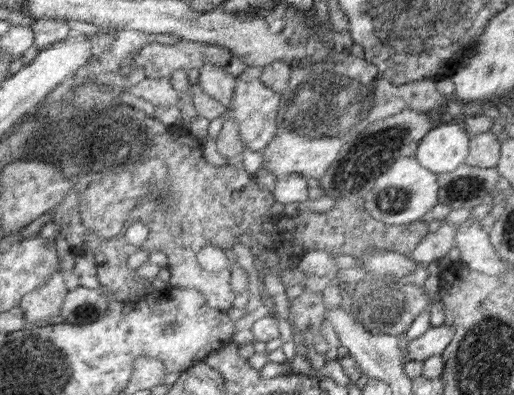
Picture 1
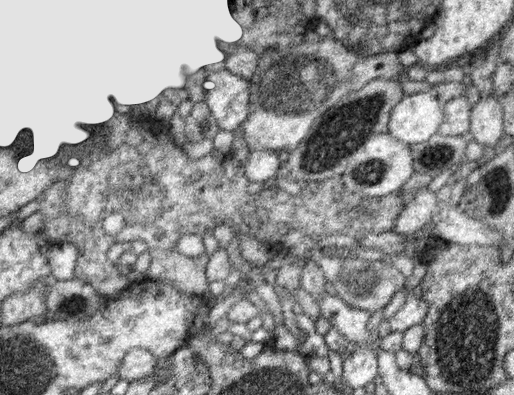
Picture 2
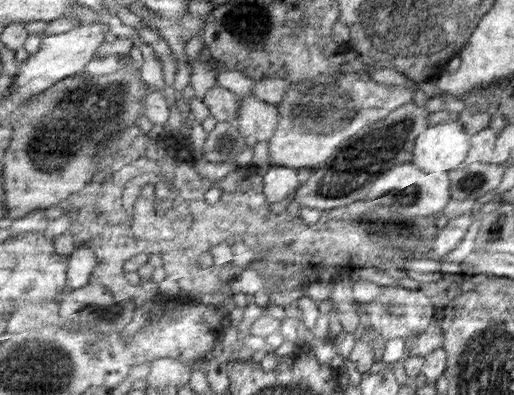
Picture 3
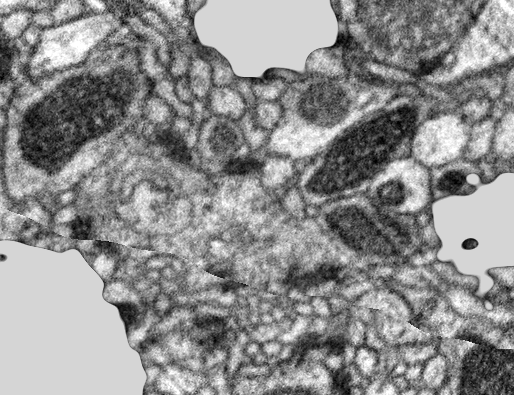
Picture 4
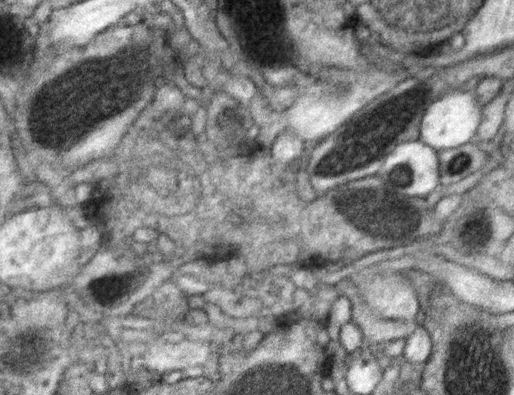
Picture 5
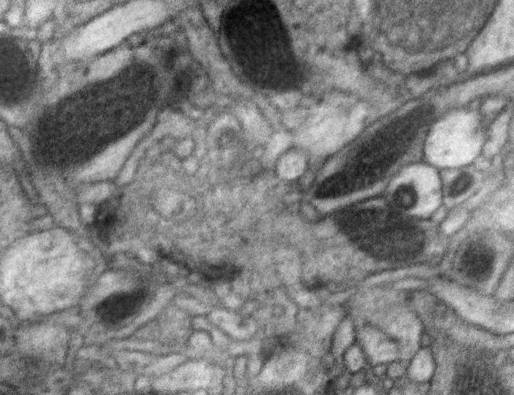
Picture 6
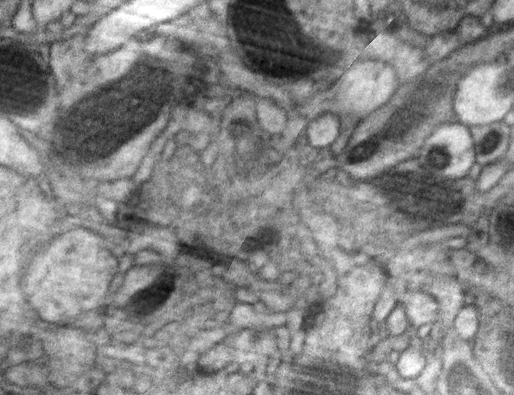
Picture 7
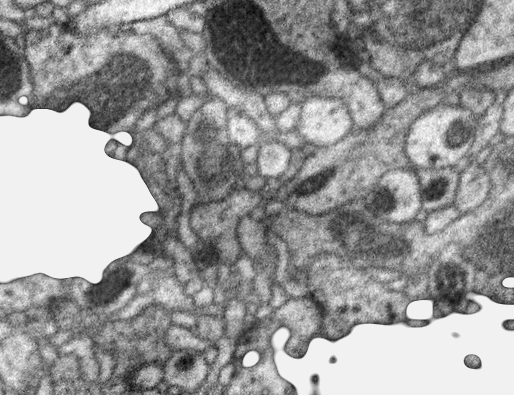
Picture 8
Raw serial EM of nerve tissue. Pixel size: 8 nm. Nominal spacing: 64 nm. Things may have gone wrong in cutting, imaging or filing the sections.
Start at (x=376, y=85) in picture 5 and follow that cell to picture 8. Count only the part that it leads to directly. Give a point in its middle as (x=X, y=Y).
(x=324, y=122)

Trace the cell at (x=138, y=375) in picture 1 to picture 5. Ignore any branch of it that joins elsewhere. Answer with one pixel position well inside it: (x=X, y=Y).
(x=170, y=357)

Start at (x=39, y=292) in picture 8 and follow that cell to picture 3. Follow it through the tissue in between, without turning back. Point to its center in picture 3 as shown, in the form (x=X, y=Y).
(x=25, y=271)

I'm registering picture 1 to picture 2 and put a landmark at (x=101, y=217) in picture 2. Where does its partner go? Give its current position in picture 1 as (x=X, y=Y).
(x=125, y=226)

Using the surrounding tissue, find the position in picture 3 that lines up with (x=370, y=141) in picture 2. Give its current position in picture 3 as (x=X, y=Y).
(x=391, y=170)

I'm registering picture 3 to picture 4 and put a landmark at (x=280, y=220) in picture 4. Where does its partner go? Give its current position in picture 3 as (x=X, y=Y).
(x=284, y=227)

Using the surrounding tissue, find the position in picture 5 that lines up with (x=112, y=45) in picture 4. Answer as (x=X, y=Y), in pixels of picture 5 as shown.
(x=121, y=27)

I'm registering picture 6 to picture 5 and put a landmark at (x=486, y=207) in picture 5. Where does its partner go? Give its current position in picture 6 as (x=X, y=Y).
(x=489, y=228)

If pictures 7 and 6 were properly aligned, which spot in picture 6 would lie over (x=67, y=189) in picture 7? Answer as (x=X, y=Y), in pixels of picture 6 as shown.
(x=49, y=187)

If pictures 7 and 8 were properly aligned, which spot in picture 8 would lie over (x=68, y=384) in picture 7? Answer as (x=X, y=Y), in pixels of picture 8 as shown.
(x=12, y=372)

